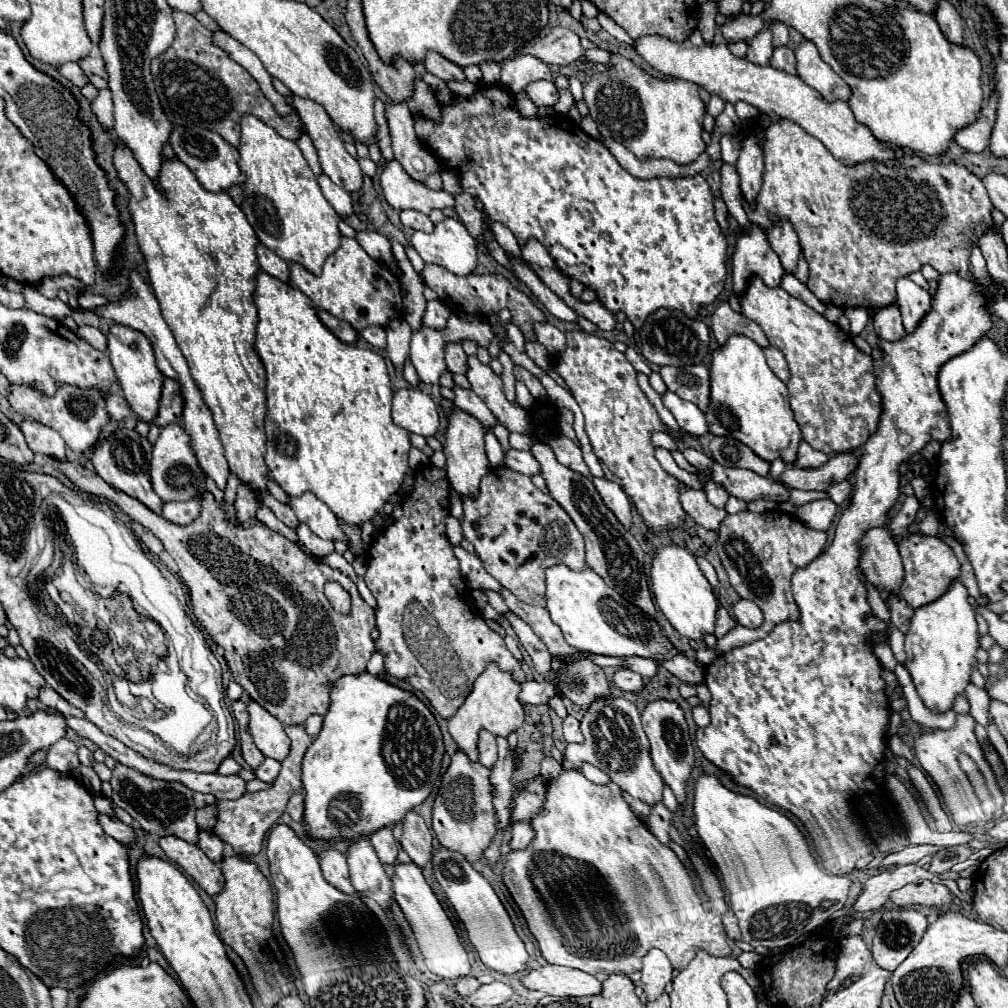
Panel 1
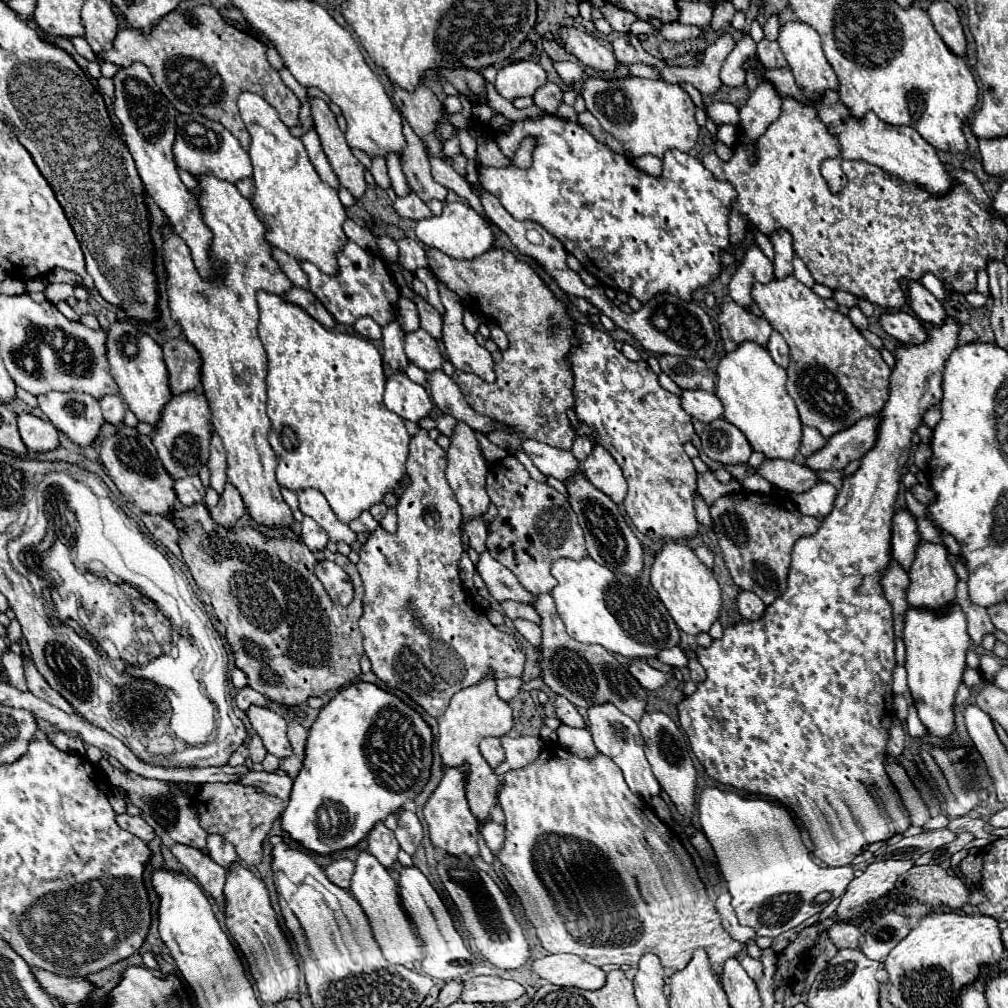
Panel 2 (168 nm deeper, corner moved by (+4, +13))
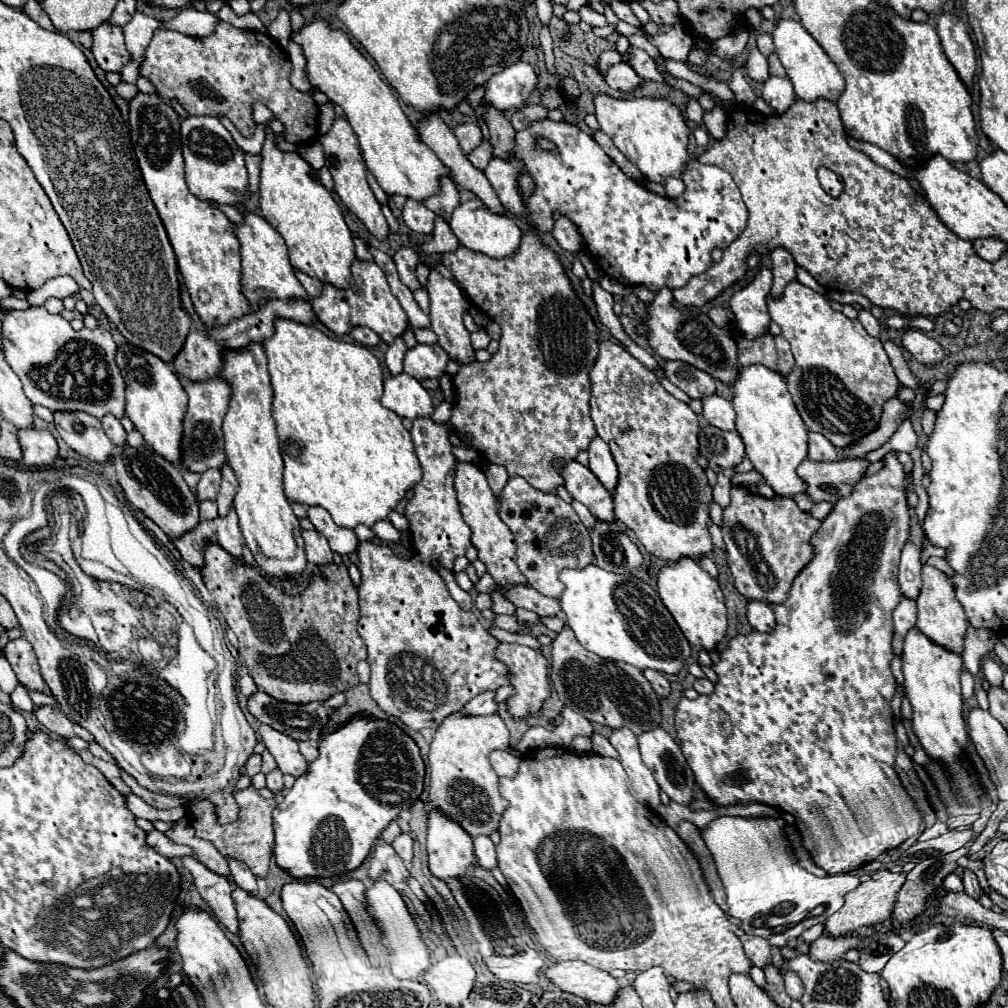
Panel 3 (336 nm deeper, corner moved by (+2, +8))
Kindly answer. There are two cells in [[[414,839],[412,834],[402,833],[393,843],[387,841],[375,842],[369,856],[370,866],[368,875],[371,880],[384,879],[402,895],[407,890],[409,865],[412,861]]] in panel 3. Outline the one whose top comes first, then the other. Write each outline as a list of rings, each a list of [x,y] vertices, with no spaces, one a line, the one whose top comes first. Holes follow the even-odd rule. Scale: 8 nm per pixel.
[[[402,833],[394,839],[393,843],[391,843],[396,854],[399,855],[399,858],[403,859],[404,864],[410,865],[410,862],[412,861],[414,842],[412,834]]]
[[[387,841],[375,842],[369,856],[370,866],[368,875],[371,880],[384,879],[402,895],[407,890],[409,865],[403,863],[403,859],[394,851],[392,844]]]

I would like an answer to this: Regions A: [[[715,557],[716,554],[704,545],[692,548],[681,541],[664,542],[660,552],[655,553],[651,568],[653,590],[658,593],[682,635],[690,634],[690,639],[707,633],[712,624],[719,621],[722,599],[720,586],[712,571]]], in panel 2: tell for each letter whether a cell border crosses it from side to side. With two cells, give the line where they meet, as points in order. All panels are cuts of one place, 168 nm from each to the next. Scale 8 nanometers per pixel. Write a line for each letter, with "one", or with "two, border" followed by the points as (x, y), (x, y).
A: two, border (693, 548), (692, 550), (695, 555), (711, 570)

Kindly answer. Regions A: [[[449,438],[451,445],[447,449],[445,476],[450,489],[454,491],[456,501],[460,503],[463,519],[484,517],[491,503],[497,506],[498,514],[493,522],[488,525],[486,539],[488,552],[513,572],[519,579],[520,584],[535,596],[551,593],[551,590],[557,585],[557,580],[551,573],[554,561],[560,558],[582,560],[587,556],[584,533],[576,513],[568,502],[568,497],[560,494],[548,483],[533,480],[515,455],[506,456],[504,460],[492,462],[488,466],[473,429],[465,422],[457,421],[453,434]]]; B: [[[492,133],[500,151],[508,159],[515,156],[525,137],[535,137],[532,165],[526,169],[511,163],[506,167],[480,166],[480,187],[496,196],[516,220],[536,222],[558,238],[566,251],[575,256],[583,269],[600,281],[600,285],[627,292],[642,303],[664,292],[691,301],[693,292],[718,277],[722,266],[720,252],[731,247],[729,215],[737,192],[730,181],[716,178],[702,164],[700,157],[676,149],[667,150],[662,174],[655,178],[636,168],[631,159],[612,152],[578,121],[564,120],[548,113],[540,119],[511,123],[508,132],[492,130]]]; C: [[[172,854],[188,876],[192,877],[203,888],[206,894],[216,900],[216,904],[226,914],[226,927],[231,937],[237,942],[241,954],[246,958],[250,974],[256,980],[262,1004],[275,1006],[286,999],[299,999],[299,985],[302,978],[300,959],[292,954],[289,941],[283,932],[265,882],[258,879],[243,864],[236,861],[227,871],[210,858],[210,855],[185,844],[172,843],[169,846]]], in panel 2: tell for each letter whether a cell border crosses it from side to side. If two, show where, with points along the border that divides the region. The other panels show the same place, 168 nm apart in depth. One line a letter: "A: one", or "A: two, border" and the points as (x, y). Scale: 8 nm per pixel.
A: two, border (489, 466), (485, 476), (485, 489), (491, 502)
B: one
C: two, border (227, 871), (222, 888), (224, 897), (223, 909)

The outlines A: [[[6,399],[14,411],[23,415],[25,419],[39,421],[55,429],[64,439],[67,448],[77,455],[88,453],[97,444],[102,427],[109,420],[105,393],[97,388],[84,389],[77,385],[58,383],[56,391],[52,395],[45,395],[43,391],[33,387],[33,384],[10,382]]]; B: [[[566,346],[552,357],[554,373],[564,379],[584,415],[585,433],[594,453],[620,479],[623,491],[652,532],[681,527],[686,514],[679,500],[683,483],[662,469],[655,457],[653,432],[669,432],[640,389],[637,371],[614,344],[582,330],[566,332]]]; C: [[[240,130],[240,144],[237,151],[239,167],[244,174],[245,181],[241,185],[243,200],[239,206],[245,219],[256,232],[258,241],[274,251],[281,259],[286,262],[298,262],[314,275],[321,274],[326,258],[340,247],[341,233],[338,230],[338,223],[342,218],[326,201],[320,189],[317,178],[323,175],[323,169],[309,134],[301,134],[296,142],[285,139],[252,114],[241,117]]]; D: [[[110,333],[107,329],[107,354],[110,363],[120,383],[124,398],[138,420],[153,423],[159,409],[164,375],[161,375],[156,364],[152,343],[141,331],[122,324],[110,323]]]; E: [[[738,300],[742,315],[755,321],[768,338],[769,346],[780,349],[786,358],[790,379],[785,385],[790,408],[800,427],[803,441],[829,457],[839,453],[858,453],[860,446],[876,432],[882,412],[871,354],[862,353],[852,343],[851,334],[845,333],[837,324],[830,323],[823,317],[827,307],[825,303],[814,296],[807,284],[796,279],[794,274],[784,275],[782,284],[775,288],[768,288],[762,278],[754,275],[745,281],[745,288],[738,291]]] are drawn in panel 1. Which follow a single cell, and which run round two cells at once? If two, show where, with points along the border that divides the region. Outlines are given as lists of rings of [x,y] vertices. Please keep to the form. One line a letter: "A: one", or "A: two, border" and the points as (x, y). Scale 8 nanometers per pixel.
A: one
B: one
C: two, border (296, 142), (303, 158), (316, 178)
D: one
E: two, border (779, 286), (801, 300), (822, 314)

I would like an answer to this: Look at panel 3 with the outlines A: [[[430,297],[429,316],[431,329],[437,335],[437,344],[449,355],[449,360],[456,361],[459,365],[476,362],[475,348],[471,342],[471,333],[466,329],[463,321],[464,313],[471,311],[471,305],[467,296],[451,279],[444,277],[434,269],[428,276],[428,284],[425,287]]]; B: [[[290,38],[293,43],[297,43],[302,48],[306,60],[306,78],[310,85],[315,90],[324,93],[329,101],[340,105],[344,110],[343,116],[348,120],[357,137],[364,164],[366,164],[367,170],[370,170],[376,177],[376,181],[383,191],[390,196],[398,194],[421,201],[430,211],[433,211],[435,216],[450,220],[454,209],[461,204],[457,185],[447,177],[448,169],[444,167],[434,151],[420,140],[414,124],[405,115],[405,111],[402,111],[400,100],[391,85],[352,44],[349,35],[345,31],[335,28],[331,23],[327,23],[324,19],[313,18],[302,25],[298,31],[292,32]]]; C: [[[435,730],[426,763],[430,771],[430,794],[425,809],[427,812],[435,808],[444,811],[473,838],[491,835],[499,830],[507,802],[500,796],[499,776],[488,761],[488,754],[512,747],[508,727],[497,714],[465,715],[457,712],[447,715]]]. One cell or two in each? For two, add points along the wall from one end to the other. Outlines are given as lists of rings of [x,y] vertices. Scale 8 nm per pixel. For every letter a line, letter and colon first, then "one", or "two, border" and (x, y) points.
A: one
B: two, border (446, 176), (443, 175), (438, 180), (438, 190), (428, 196), (423, 202)
C: one

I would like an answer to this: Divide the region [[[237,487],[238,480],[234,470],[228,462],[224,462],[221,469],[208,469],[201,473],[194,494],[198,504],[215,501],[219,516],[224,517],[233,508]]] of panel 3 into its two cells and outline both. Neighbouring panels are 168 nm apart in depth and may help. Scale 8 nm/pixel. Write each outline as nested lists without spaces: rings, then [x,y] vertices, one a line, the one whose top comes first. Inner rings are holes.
[[[224,462],[220,469],[221,483],[217,492],[215,502],[218,507],[219,516],[224,517],[231,508],[233,508],[233,501],[238,487],[238,480],[236,474],[228,462]]]
[[[208,469],[208,471],[201,473],[194,492],[198,504],[209,500],[215,501],[220,483],[220,469]]]

